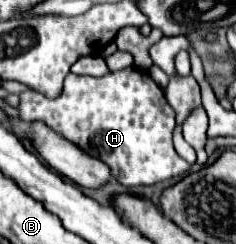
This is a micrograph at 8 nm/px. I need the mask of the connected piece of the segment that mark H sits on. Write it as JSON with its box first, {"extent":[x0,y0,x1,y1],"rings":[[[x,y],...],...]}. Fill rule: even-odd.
{"extent":[17,66,191,186],"rings":[[[137,66],[109,72],[101,78],[69,74],[57,100],[25,90],[19,94],[17,110],[19,120],[43,122],[83,152],[89,152],[89,156],[103,160],[123,186],[153,186],[183,178],[191,170],[191,164],[175,152],[171,142],[175,110],[153,78]]]}

